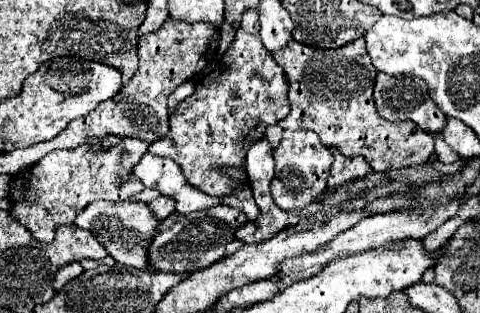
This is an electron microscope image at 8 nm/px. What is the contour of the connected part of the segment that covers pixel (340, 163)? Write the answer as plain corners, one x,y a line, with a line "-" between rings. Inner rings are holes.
336,147
332,149
332,155
334,155
334,163
330,167
330,177
328,177
328,187
336,187
340,183
346,183
346,181
352,181
356,177
362,177
366,175
370,169
370,165
364,161
364,157
344,157

